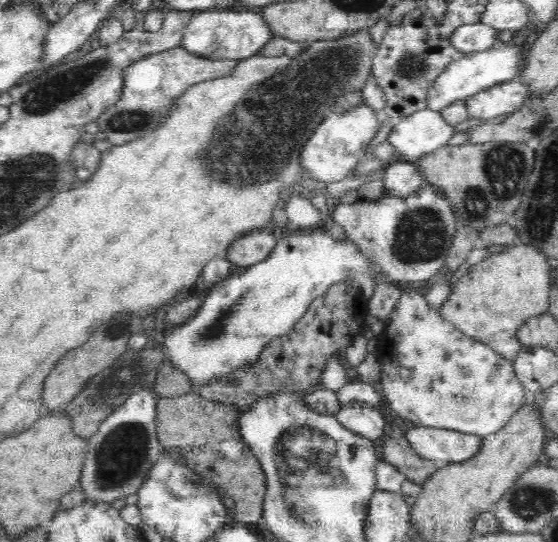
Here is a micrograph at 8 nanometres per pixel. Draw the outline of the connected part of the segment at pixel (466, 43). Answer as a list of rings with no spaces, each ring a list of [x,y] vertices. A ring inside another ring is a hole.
[[[481,22],[465,24],[453,32],[450,41],[463,54],[485,52],[500,41],[497,39],[498,33],[499,31]]]

